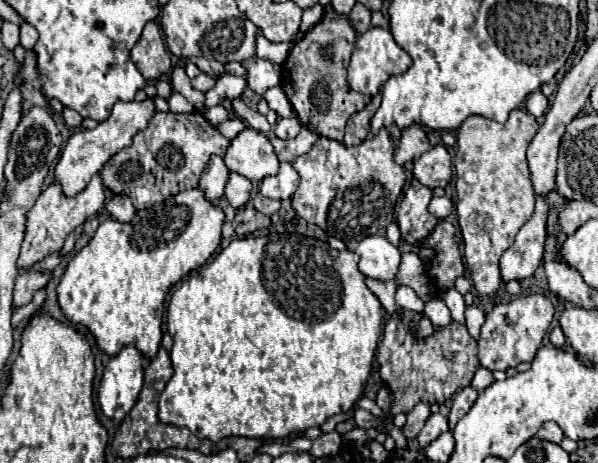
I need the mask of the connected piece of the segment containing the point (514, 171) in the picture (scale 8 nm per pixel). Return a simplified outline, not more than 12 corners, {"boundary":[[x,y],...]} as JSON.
{"boundary":[[538,121],[458,129],[458,221],[476,291],[532,217],[526,149]]}

